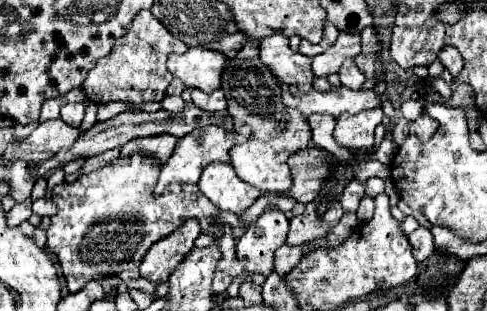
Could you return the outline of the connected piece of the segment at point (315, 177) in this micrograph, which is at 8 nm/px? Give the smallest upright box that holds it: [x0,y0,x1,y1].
[286,148,336,204]

